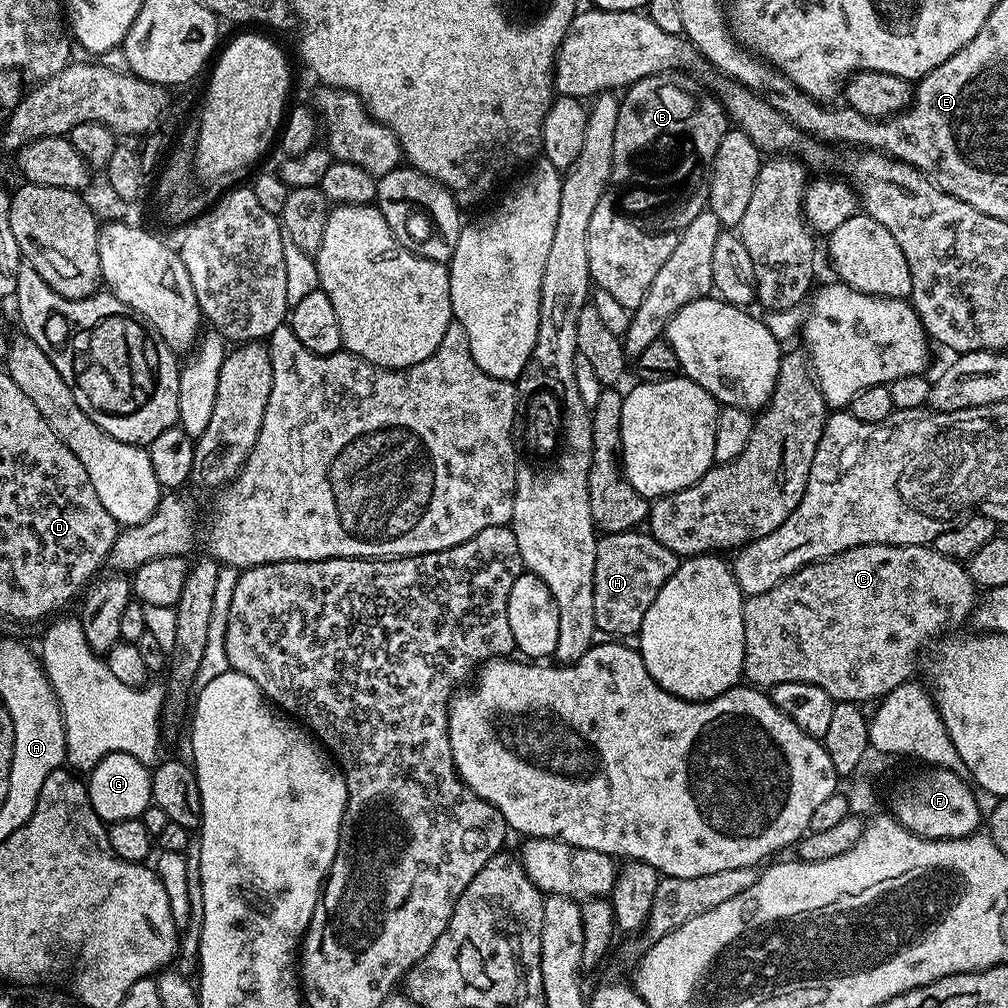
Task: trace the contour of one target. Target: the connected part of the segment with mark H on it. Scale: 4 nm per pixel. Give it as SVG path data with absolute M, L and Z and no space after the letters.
M647 531L610 532L601 535L596 542L596 561L594 562L594 622L601 633L608 638L635 637L642 626L642 618L646 618L646 610L650 610L650 602L658 598L658 590L666 586L666 582L674 574L678 563L675 552L662 546Z

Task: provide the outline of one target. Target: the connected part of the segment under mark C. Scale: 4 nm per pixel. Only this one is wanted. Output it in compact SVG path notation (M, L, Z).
M867 544L843 552L841 556L829 560L819 560L815 564L808 564L793 576L785 577L774 590L766 594L749 596L744 601L744 674L743 679L749 685L761 690L770 690L775 684L782 682L810 682L814 686L822 686L826 694L830 694L833 701L850 700L865 702L864 700L879 701L890 694L895 687L911 681L916 675L916 663L920 660L920 651L931 640L952 632L964 619L973 615L977 607L978 589L972 581L967 567L961 561L951 560L936 552L935 547L922 544Z

